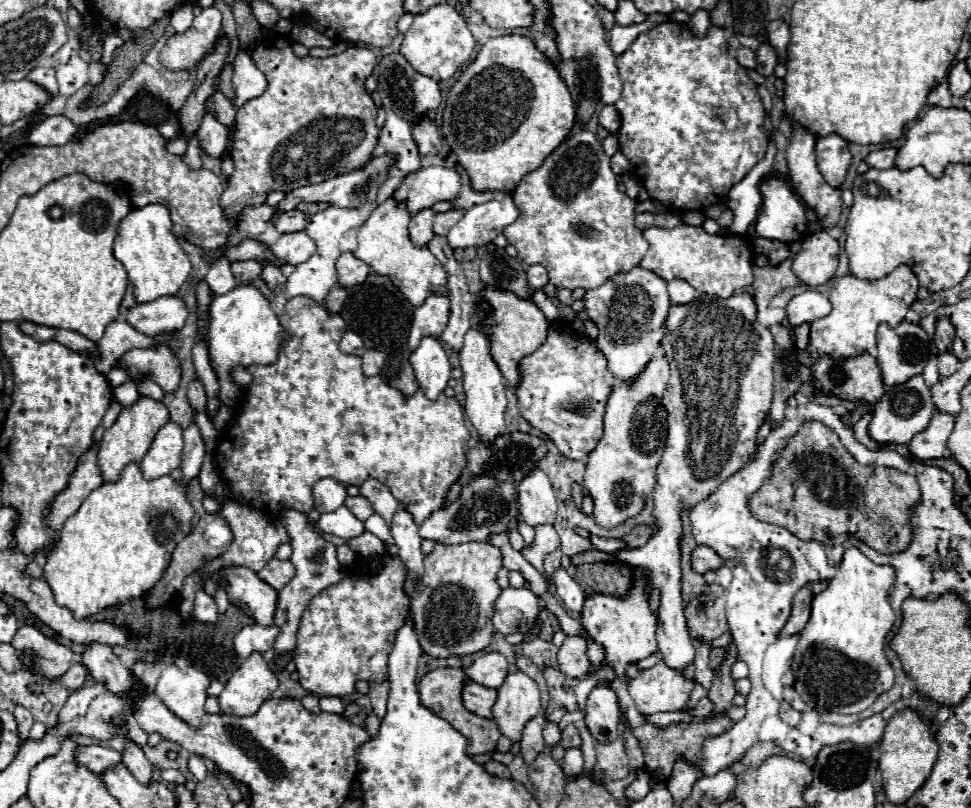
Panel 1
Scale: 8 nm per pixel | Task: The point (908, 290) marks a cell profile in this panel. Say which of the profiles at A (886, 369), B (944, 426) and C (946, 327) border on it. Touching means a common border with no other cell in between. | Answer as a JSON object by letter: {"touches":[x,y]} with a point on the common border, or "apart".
{"A":{"touches":[878,328]},"B":"apart","C":"apart"}

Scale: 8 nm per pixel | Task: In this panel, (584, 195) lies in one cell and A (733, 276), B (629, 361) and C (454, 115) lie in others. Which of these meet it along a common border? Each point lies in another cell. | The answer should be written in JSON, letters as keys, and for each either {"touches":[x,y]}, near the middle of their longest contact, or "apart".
{"A":{"touches":[648,246]},"B":{"touches":[611,277]},"C":{"touches":[541,163]}}

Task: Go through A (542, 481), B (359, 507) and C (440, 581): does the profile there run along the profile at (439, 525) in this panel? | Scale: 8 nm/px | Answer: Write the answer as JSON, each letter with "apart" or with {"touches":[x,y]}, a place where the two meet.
{"A":{"touches":[517,500]},"B":"apart","C":{"touches":[460,542]}}

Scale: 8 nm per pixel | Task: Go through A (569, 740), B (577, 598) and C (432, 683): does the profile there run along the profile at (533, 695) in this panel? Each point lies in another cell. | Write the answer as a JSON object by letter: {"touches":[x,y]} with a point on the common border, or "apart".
{"A":"apart","B":"apart","C":{"touches":[497,727]}}

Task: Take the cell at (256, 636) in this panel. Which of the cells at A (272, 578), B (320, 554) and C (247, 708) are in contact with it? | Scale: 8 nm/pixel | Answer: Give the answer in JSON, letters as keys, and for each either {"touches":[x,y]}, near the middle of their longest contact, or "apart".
{"A":"apart","B":{"touches":[277,635]},"C":{"touches":[252,652]}}

